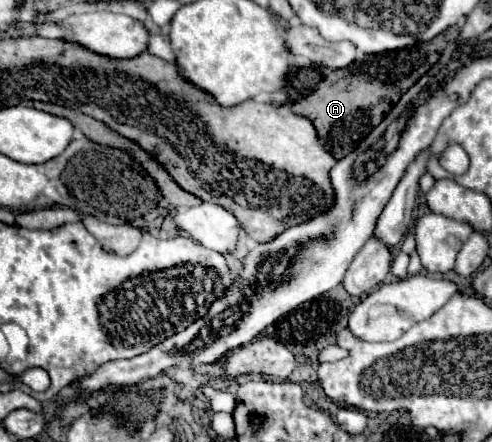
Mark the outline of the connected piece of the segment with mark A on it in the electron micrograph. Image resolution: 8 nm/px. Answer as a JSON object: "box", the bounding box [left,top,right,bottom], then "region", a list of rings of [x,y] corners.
{"box":[293,27,459,159],"region":[[[449,27],[431,41],[417,43],[399,51],[369,55],[365,61],[357,61],[351,67],[335,69],[323,77],[323,81],[311,95],[295,103],[293,109],[295,113],[313,119],[313,125],[317,127],[321,141],[325,141],[329,151],[333,151],[333,155],[341,159],[357,147],[359,135],[361,139],[365,139],[371,133],[371,129],[383,121],[383,117],[393,109],[401,95],[409,87],[413,87],[439,61],[443,49],[457,37],[459,29]]]}

